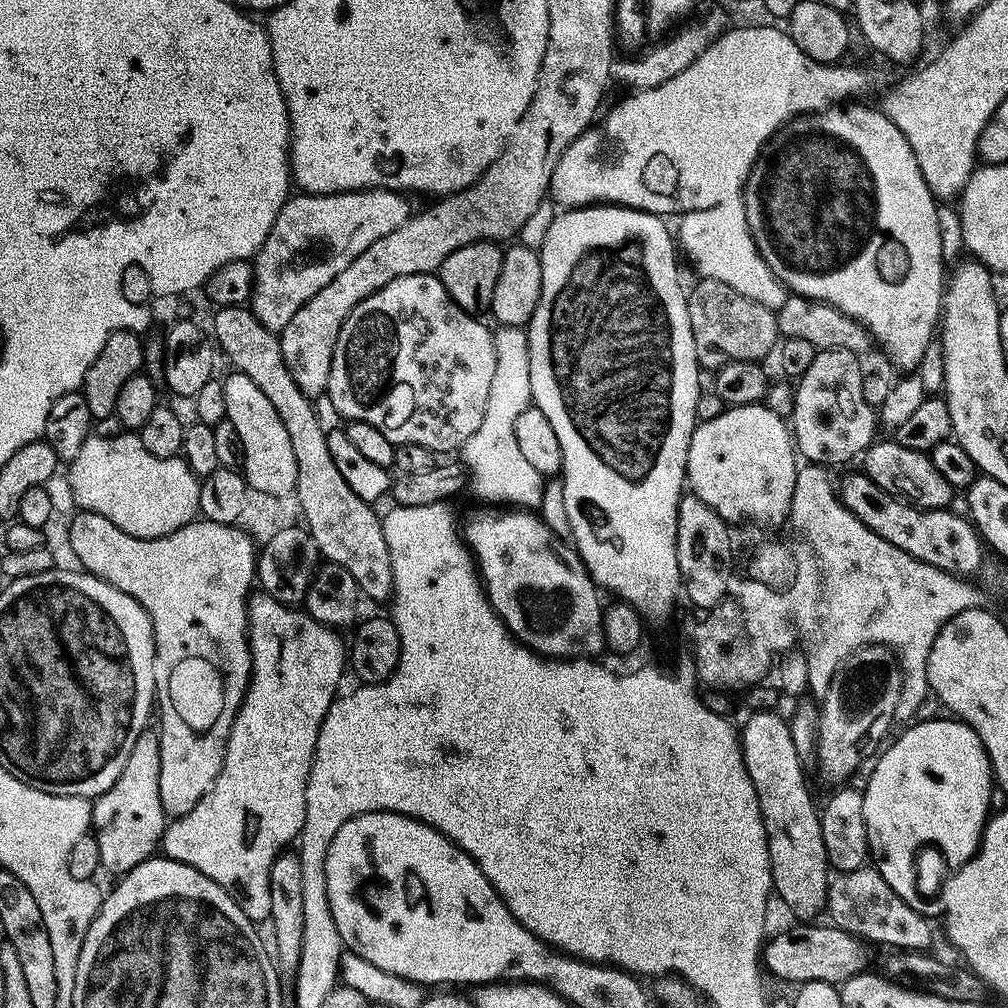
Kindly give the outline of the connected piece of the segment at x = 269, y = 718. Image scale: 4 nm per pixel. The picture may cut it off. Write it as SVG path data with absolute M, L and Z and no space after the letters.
M263 594L253 595L249 599L248 645L252 651L252 683L248 686L248 694L244 698L240 713L236 716L232 733L228 739L228 749L222 766L222 774L218 774L218 782L214 782L212 791L206 794L206 798L202 798L202 802L198 802L198 806L194 806L194 810L190 810L190 814L186 814L181 820L172 820L167 825L164 834L162 852L167 859L177 860L180 864L185 864L202 874L206 874L206 878L210 878L218 886L222 886L222 890L226 890L226 894L230 894L230 898L234 898L234 902L240 907L242 914L246 914L246 918L250 918L252 923L257 926L263 925L263 920L265 923L272 919L270 870L274 870L274 862L299 841L300 833L306 826L306 794L308 793L312 764L316 760L318 738L324 725L324 719L328 717L328 711L331 710L332 705L338 699L338 693L341 691L341 689L339 690L340 683L344 680L344 672L346 676L346 640L343 640L340 636L343 635L337 629L320 624L313 616L308 615L307 611L297 610L295 607L278 602Z

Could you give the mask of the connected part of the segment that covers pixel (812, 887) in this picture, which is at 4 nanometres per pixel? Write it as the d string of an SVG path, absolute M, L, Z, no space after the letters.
M775 711L757 712L749 715L748 725L745 726L744 732L742 728L742 747L744 750L744 761L748 767L750 778L754 782L754 790L760 799L760 809L764 815L764 825L766 826L766 834L768 835L768 853L770 854L770 862L772 863L772 887L775 895L780 896L789 904L790 910L794 910L797 921L812 922L816 915L823 913L828 906L828 882L830 879L830 865L828 855L826 854L826 842L822 838L822 826L820 825L821 813L818 811L818 804L812 801L812 792L808 789L808 780L804 764L799 760L799 754L795 749L794 742L791 741L791 726L787 719L778 716Z

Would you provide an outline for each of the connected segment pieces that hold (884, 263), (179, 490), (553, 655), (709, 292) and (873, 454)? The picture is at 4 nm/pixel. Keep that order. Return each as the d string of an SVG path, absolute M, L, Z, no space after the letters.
M852 102L847 106L833 106L822 112L814 112L810 116L801 116L787 125L786 130L771 141L771 151L776 151L772 157L756 165L748 179L748 187L742 193L744 209L748 225L752 231L754 242L770 270L777 280L783 282L789 293L805 296L807 300L816 300L819 304L828 304L846 314L852 320L857 320L868 329L873 341L884 347L884 352L908 374L915 373L916 367L924 360L928 347L932 344L932 335L937 335L942 324L944 310L944 293L946 291L946 272L944 276L944 236L940 233L940 212L938 201L933 196L930 186L926 186L926 178L922 178L922 170L918 166L918 158L914 158L914 150L910 150L910 142L890 122L879 107L867 108L867 103Z
M121 434L116 437L100 437L93 435L82 446L82 454L71 461L72 472L67 473L69 484L76 499L76 508L80 512L93 512L102 518L110 518L118 530L143 540L157 540L163 536L182 530L200 516L201 477L190 470L190 466L182 459L163 460L154 458L146 446L142 446L139 435Z
M484 510L488 512L476 512L468 520L468 525L463 525L462 539L469 552L472 553L478 575L484 585L484 590L488 594L488 600L492 604L497 616L500 617L509 632L524 645L525 648L532 652L538 653L540 656L549 660L578 660L581 658L600 658L605 655L606 645L604 642L604 610L605 605L600 604L601 589L596 587L596 583L592 580L592 575L586 570L586 566L582 562L580 555L576 553L575 547L563 544L542 521L528 510Z
M701 279L688 296L690 326L694 330L694 346L701 369L719 370L734 362L763 362L766 354L782 339L777 313L766 310L758 302L750 302L738 290L730 290L717 280Z
M877 442L862 457L863 475L869 476L882 490L921 509L948 510L952 505L952 484L932 465L931 455L906 450L895 442Z

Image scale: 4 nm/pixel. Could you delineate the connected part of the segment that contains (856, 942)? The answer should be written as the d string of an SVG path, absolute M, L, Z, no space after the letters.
M797 926L784 931L767 941L762 952L762 964L769 977L777 976L788 984L803 986L822 982L843 986L855 976L865 975L868 968L869 945L865 941L844 932L841 928L812 928L816 926Z

